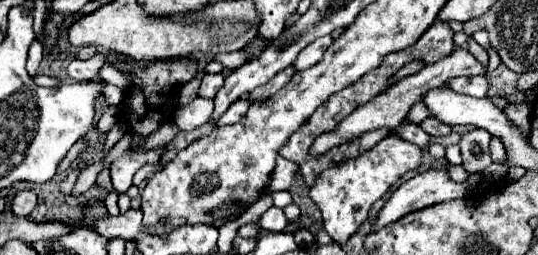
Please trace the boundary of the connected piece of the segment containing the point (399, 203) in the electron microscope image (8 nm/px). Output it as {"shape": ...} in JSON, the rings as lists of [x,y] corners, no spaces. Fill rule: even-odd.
{"shape":[[[444,167],[444,169],[432,169],[432,171],[418,173],[416,177],[408,179],[406,183],[402,183],[402,185],[392,193],[392,197],[384,203],[384,207],[378,211],[378,215],[376,215],[374,223],[372,223],[372,231],[378,231],[378,229],[386,227],[386,225],[390,225],[390,223],[402,219],[404,215],[408,215],[408,213],[412,213],[412,211],[430,207],[430,205],[434,205],[434,203],[458,199],[458,197],[462,197],[462,195],[475,195],[488,186],[488,181],[479,174],[470,175],[468,180],[463,183],[450,181],[450,177],[448,177],[448,173],[446,173],[446,167]]]}

